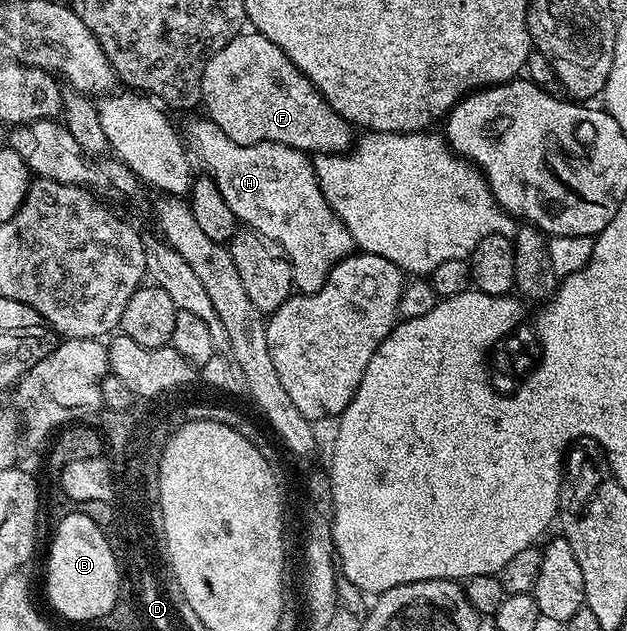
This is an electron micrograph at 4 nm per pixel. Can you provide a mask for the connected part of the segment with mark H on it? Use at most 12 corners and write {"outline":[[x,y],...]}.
{"outline":[[190,131],[239,224],[314,295],[355,250],[311,156]]}

